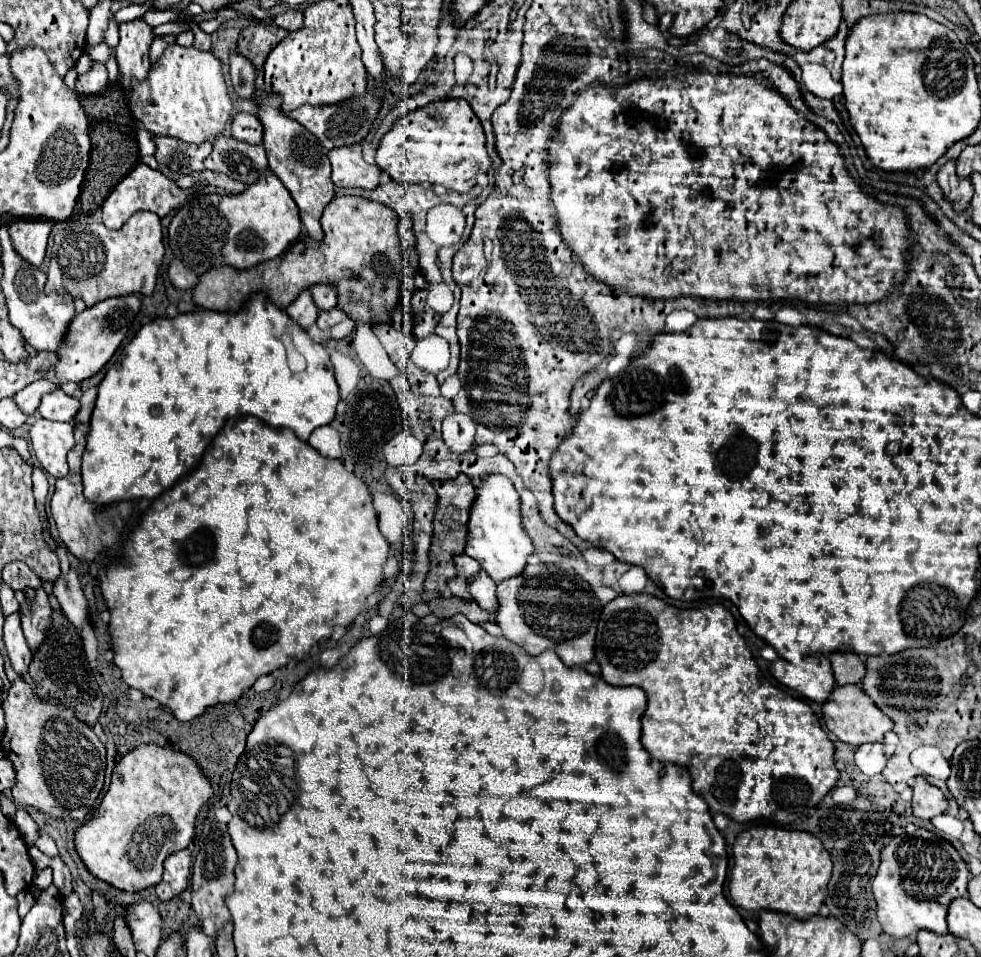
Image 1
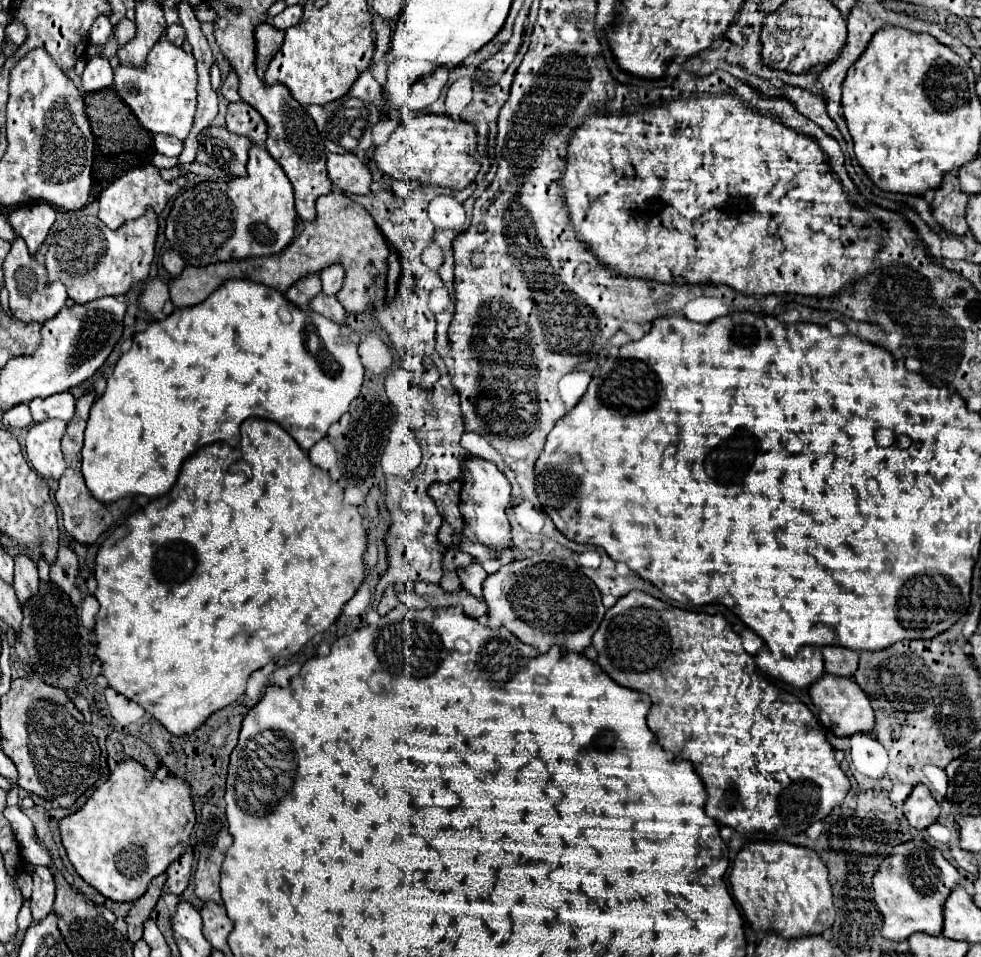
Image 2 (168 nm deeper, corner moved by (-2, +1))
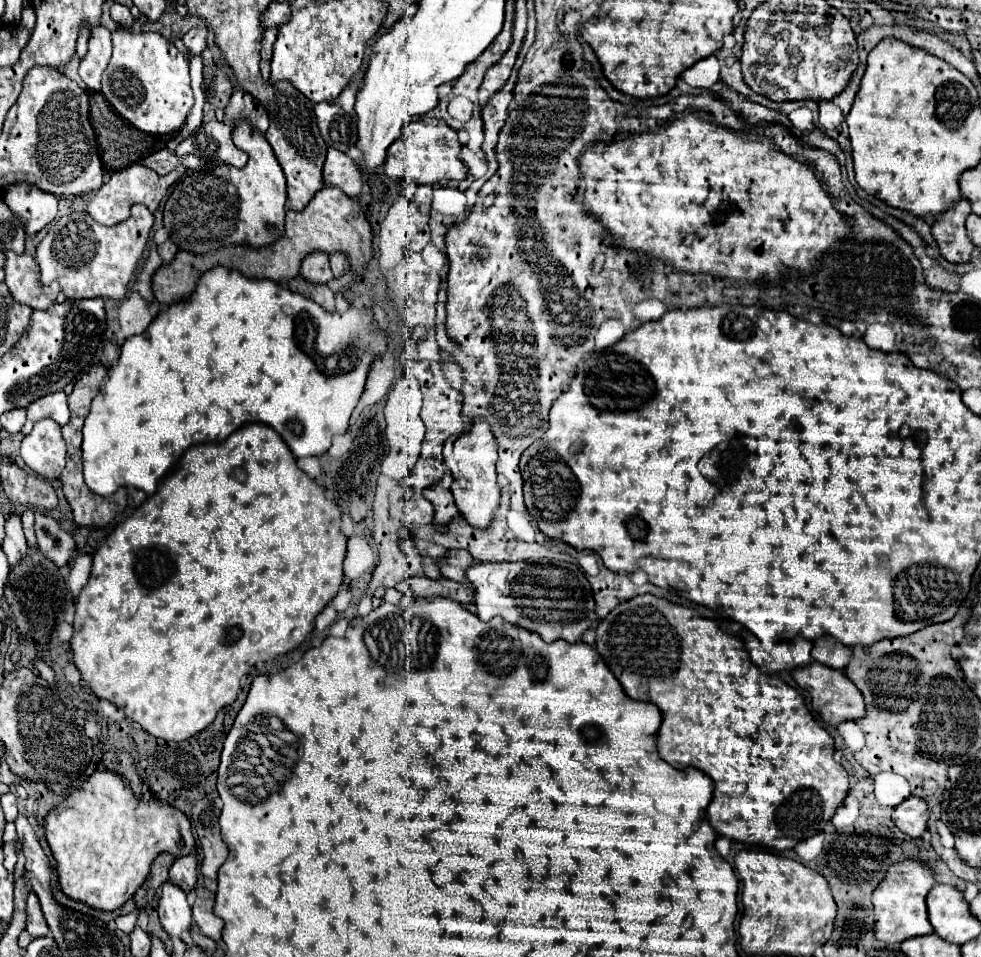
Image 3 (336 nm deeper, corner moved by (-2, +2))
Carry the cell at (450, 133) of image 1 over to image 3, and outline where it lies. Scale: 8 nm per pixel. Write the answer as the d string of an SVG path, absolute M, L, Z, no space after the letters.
M412 119L404 125L402 135L388 147L384 161L384 175L390 179L412 179L416 183L442 183L442 181L464 181L468 165L460 159L462 143L452 127L444 121Z

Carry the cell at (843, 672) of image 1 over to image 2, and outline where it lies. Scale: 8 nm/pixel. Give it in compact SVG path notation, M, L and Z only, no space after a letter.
M824 646L824 670L834 676L852 678L858 668L858 652L842 646Z

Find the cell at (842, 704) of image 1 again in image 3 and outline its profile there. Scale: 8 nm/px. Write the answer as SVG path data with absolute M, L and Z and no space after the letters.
M812 661L808 669L796 669L794 681L810 693L812 697L812 709L822 717L824 723L828 725L840 725L846 721L858 721L866 715L866 705L864 705L864 695L858 691L858 687L842 673L836 669L828 669L826 665L820 665L818 661Z

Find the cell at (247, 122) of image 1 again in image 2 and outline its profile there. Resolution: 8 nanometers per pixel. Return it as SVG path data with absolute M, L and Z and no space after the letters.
M244 100L228 104L228 112L226 112L226 128L232 134L250 138L252 144L264 146L266 142L266 122L264 118L252 108L248 106Z

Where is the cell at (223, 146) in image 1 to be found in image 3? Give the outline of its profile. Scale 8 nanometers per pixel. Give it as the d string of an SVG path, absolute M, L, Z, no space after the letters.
M220 121L202 123L186 141L176 147L174 153L178 157L192 153L204 161L220 161L238 169L248 161L248 153L240 151L232 141L232 125Z

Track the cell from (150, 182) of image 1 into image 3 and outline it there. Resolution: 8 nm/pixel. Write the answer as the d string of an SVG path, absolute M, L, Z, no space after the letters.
M144 165L126 167L124 171L114 173L114 175L98 189L98 193L96 193L96 195L90 199L90 203L88 203L88 213L90 213L92 219L98 221L100 225L114 227L114 225L118 225L118 223L122 223L122 221L126 221L126 219L130 217L130 207L132 207L134 203L144 203L150 211L156 211L158 205L160 205L160 201L162 201L162 197L164 197L166 191L172 187L172 183L180 179L180 175L182 175L182 173L178 173L178 169L172 171L170 175L164 175L164 177L162 177L162 175L154 173L152 169L148 169L148 167L144 167Z

